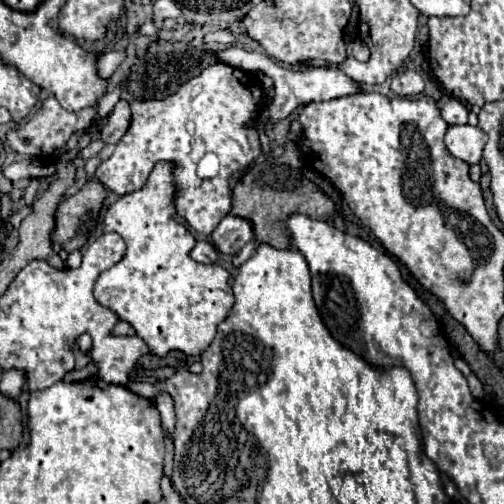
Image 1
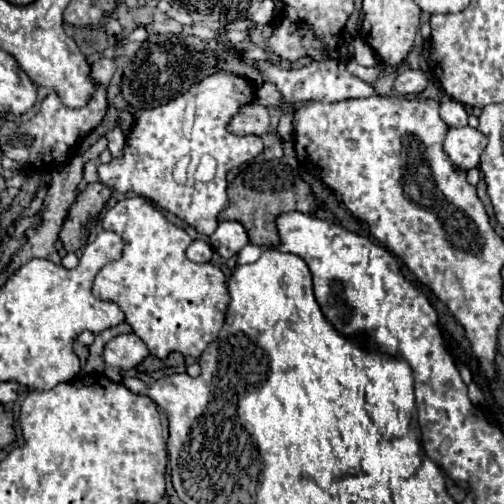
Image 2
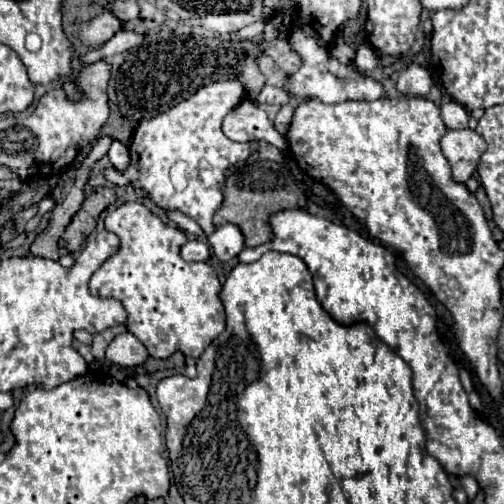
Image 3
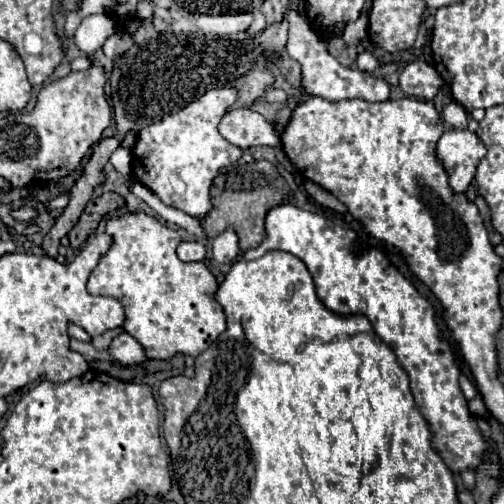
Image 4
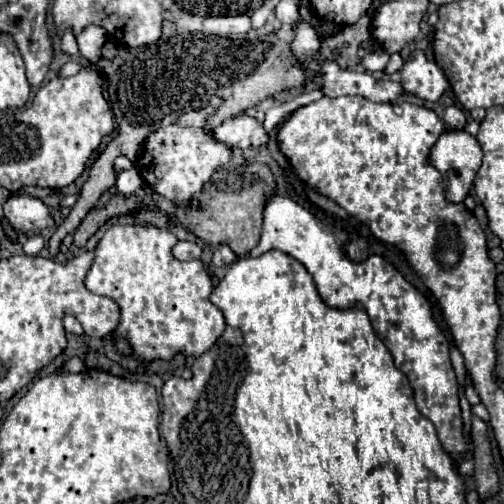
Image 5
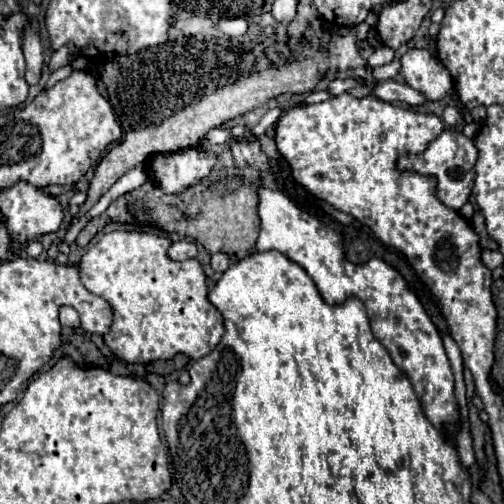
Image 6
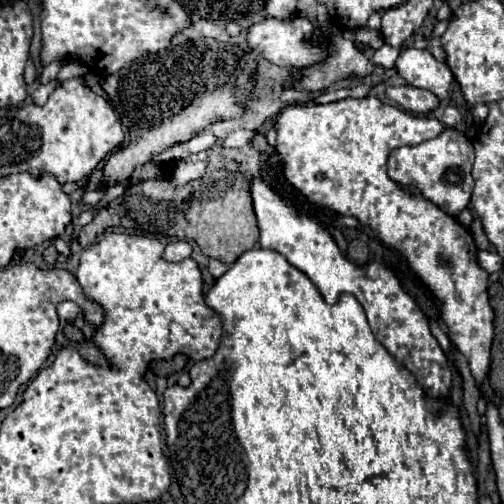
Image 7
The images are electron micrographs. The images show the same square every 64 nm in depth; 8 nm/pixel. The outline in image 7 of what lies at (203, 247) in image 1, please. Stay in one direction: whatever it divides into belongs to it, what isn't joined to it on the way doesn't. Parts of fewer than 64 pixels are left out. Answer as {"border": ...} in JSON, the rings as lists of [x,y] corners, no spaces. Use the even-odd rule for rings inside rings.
{"border":[[[170,242],[164,250],[164,260],[180,262],[192,254],[192,246],[188,242]]]}

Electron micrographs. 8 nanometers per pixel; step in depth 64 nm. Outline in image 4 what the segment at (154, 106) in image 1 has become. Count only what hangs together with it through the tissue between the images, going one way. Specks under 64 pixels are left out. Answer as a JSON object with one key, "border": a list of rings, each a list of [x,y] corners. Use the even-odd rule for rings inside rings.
{"border":[[[234,88],[210,90],[166,120],[146,126],[138,134],[132,150],[134,178],[148,186],[166,206],[178,208],[196,218],[204,218],[210,210],[210,184],[218,176],[218,170],[242,156],[242,150],[224,140],[216,128],[220,118],[226,114],[226,108],[230,108],[234,100]]]}

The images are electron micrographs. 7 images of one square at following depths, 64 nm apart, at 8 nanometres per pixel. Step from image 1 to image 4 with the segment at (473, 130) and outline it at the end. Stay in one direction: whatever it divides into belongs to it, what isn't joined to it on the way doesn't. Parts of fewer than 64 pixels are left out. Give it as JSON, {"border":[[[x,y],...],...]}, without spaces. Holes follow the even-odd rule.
{"border":[[[448,130],[436,146],[436,156],[448,174],[448,182],[456,194],[464,194],[476,174],[486,148],[470,130]]]}

